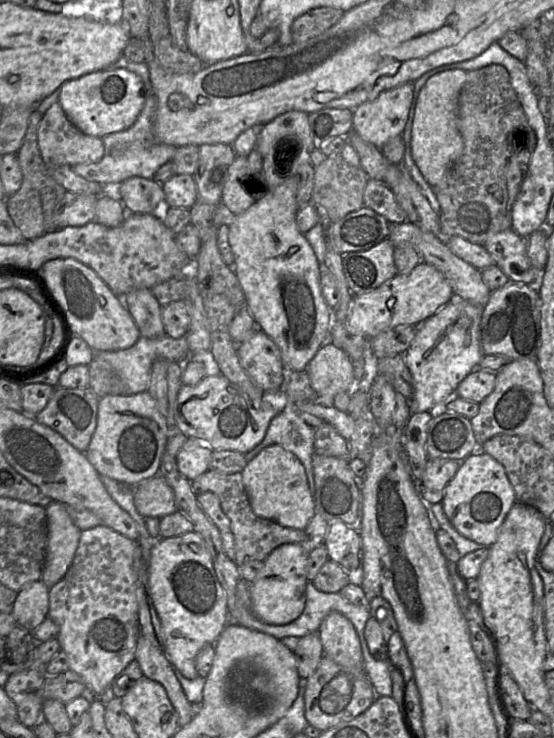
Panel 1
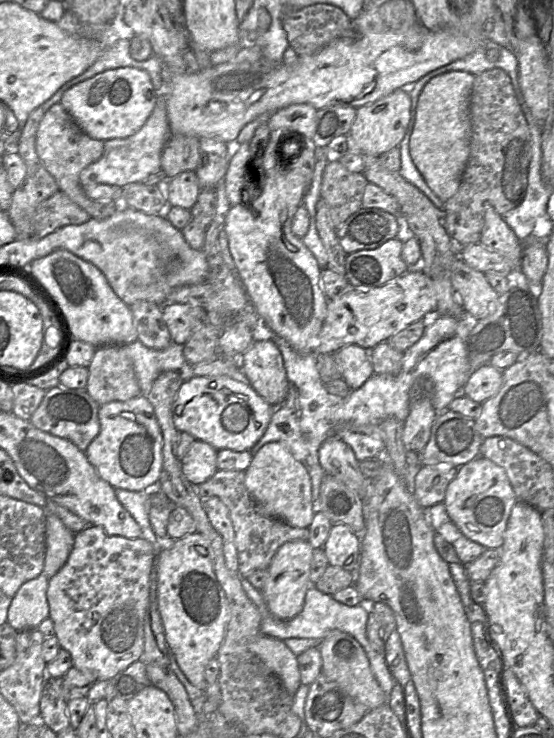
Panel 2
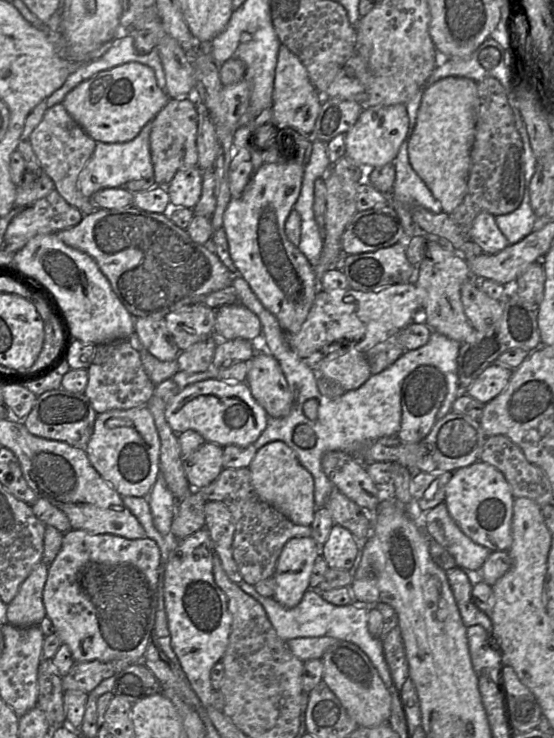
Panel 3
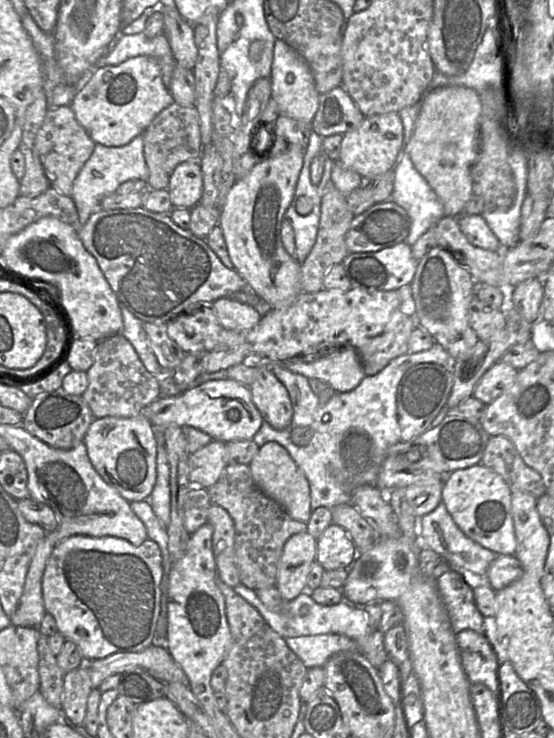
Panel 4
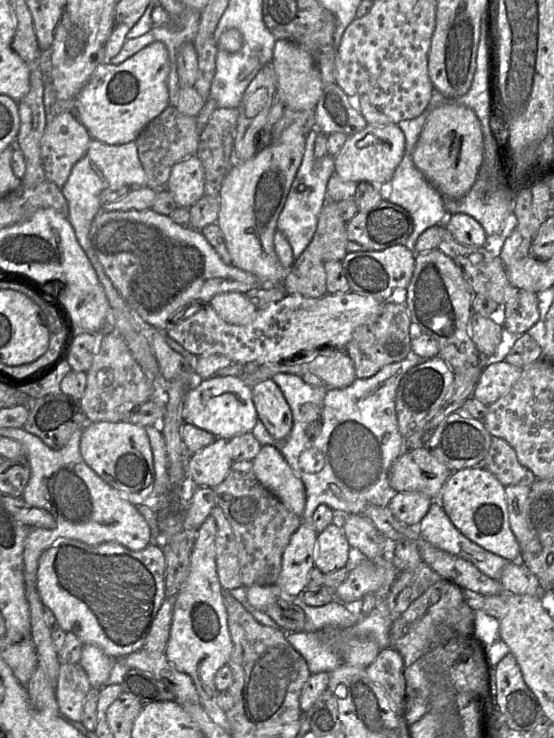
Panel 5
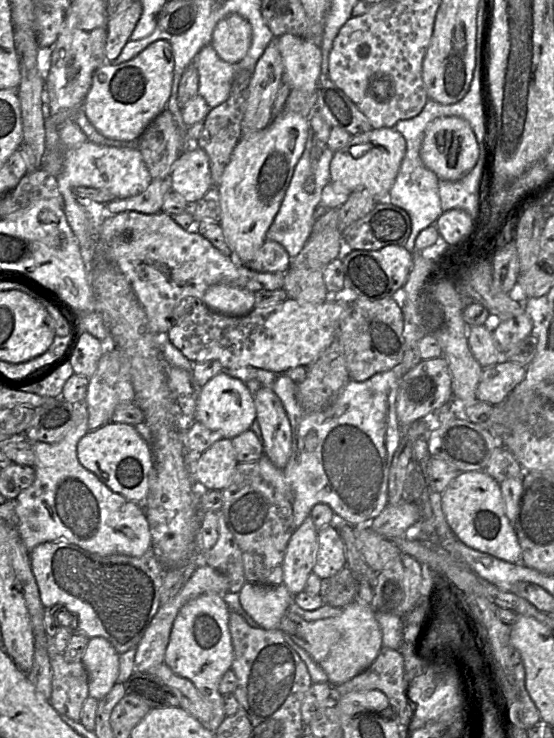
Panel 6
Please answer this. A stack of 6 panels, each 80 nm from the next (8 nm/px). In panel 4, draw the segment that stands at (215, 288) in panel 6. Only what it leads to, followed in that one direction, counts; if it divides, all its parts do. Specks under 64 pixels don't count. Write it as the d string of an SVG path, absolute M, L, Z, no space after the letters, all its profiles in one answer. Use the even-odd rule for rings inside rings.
M229 297L219 298L212 307L219 323L233 331L251 330L262 317L252 306Z

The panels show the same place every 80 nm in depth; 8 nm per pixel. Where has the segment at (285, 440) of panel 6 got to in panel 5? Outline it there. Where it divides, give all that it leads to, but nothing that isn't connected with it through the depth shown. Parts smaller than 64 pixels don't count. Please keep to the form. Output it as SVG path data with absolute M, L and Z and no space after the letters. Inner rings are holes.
M268 378L252 387L252 400L258 420L276 440L288 437L293 421L291 409L279 386Z

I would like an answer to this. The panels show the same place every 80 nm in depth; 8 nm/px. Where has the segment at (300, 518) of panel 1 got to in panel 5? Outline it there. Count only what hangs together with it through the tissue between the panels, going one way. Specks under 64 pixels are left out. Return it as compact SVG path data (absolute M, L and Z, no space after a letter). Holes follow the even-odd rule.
M264 445L252 463L260 483L301 517L306 504L305 486L281 452L273 445Z

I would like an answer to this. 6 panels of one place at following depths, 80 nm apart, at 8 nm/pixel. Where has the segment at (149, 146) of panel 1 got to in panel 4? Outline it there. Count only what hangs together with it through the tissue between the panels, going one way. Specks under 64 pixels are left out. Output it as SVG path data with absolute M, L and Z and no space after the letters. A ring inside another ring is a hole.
M142 134L120 147L95 144L93 153L73 182L70 197L74 201L78 213L78 225L76 227L83 226L92 213L99 208L101 199L114 193L121 184L135 179L147 181L148 177L149 169L144 158Z

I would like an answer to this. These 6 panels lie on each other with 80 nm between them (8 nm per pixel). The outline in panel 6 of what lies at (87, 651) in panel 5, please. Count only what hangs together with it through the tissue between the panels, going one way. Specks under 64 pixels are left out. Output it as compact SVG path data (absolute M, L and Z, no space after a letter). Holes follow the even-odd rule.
M102 637L88 640L82 664L88 673L88 695L101 700L117 683L119 656L113 645Z

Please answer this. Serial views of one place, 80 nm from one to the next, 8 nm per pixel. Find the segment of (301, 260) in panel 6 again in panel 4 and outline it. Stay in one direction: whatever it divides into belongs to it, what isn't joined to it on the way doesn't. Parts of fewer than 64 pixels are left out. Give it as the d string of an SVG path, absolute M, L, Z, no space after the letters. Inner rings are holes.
M331 183L325 192L321 203L320 223L316 242L300 268L300 292L315 293L324 289L324 277L328 270L341 264L350 253L345 243L345 236L354 215L351 212L346 195L337 190Z

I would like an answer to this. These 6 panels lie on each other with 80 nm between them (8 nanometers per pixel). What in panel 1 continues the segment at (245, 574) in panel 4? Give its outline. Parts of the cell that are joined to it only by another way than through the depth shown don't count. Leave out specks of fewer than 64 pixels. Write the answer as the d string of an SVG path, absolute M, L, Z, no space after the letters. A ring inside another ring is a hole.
M209 469L191 481L191 487L196 496L205 492L212 492L219 498L221 508L231 522L234 536L235 563L238 567L251 561L263 562L275 548L289 543L300 544L305 539L304 530L281 526L254 513L243 485L241 472L225 474Z

